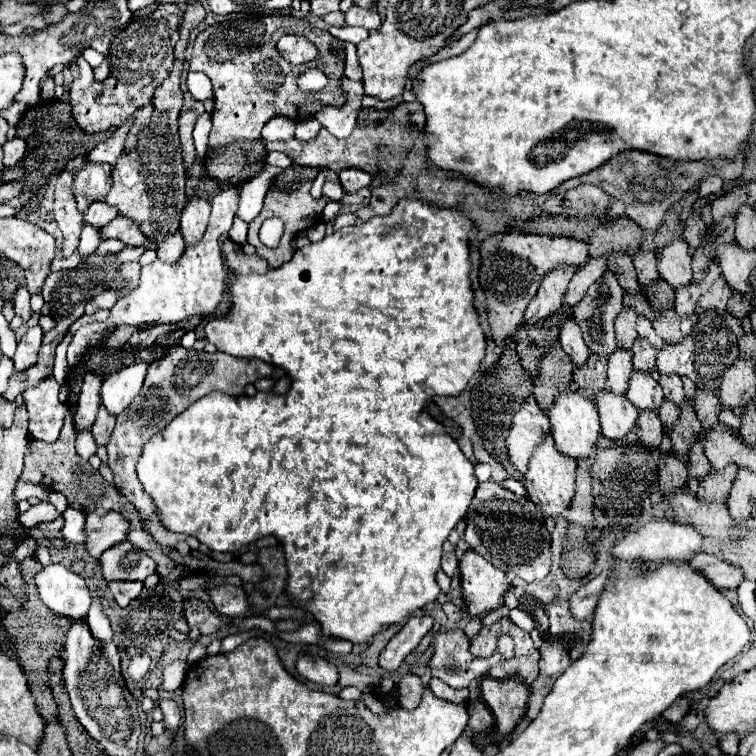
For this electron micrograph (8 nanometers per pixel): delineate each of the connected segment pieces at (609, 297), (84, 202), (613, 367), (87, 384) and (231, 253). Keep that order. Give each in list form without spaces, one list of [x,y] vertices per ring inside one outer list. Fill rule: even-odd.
[[[608,270],[606,276],[602,280],[596,280],[590,286],[590,292],[584,296],[582,304],[578,304],[578,308],[574,308],[572,318],[576,320],[576,324],[582,330],[584,342],[586,346],[598,354],[598,356],[610,356],[616,350],[616,338],[614,338],[614,320],[618,318],[620,310],[622,310],[622,298],[624,298],[624,290],[618,284],[616,276]]]
[[[86,162],[84,168],[78,170],[74,176],[74,198],[80,212],[86,212],[86,208],[92,202],[104,200],[108,190],[110,190],[110,168],[106,168],[106,164]]]
[[[618,348],[610,358],[608,358],[608,386],[612,394],[624,396],[628,392],[628,382],[632,378],[632,352]]]
[[[86,374],[84,376],[84,384],[82,384],[82,392],[76,404],[76,412],[74,412],[74,428],[76,432],[82,430],[90,430],[98,408],[100,408],[100,398],[98,398],[98,388],[102,386],[102,378],[96,374]]]
[[[230,238],[224,240],[222,244],[222,252],[224,252],[224,258],[226,258],[226,264],[230,270],[234,270],[236,274],[252,274],[252,272],[258,272],[258,274],[264,274],[270,270],[270,266],[266,264],[266,260],[262,260],[258,254],[254,256],[248,256],[242,252],[242,246],[232,242]]]

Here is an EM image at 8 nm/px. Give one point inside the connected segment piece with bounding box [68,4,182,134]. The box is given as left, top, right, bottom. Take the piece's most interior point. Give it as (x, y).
(141, 56)

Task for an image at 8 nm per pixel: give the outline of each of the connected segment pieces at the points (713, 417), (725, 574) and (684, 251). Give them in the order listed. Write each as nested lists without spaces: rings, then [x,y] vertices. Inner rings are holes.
[[[696,392],[694,396],[694,410],[698,420],[702,422],[704,432],[718,426],[718,414],[722,412],[722,406],[718,404],[718,396],[712,392]]]
[[[696,554],[688,562],[690,562],[690,568],[704,574],[708,578],[708,582],[712,586],[716,586],[718,590],[736,588],[744,580],[742,570],[738,570],[738,568],[730,566],[728,562],[724,562],[716,556],[710,556],[710,554]]]
[[[676,238],[658,254],[658,270],[660,276],[676,290],[688,286],[692,282],[690,268],[690,252],[684,238]]]

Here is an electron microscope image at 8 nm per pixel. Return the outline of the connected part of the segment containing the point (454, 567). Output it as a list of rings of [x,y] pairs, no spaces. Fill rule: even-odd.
[[[446,552],[442,556],[442,570],[448,574],[448,576],[454,576],[458,572],[458,558],[454,552]]]

